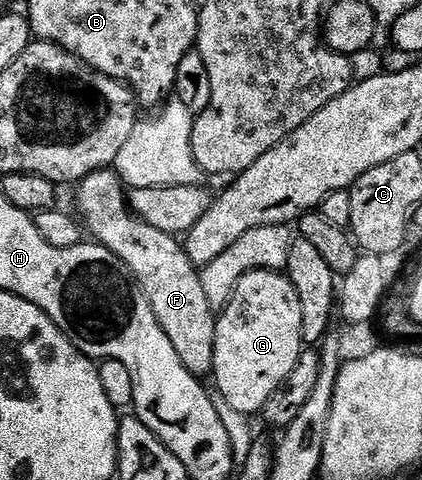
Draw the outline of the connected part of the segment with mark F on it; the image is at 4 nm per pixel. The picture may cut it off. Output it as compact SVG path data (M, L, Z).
M114 168L98 169L96 173L90 173L78 182L77 189L79 189L80 213L78 216L85 222L86 232L90 236L92 233L95 236L92 238L98 244L113 251L113 255L117 255L117 259L123 261L125 268L131 270L136 285L147 296L147 301L153 307L153 315L157 315L157 323L161 323L161 331L165 331L165 335L169 335L169 343L173 343L173 348L177 351L181 363L185 363L185 367L193 376L200 379L206 378L213 367L213 343L215 342L217 313L216 310L209 307L209 299L205 299L205 287L201 287L199 278L200 270L189 259L186 248L180 242L178 245L175 242L178 240L172 234L157 231L157 227L149 227L149 223L145 223L140 217L132 214L124 183Z

